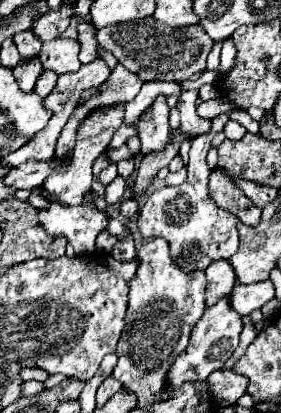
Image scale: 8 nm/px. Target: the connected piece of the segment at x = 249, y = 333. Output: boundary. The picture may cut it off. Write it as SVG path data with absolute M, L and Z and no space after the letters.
M244 326L240 334L238 347L235 349L230 359L228 359L228 361L224 364L224 367L222 369L232 369L238 359L243 356L248 346L250 345L250 343L252 343L257 335L254 330L255 329L253 326Z

